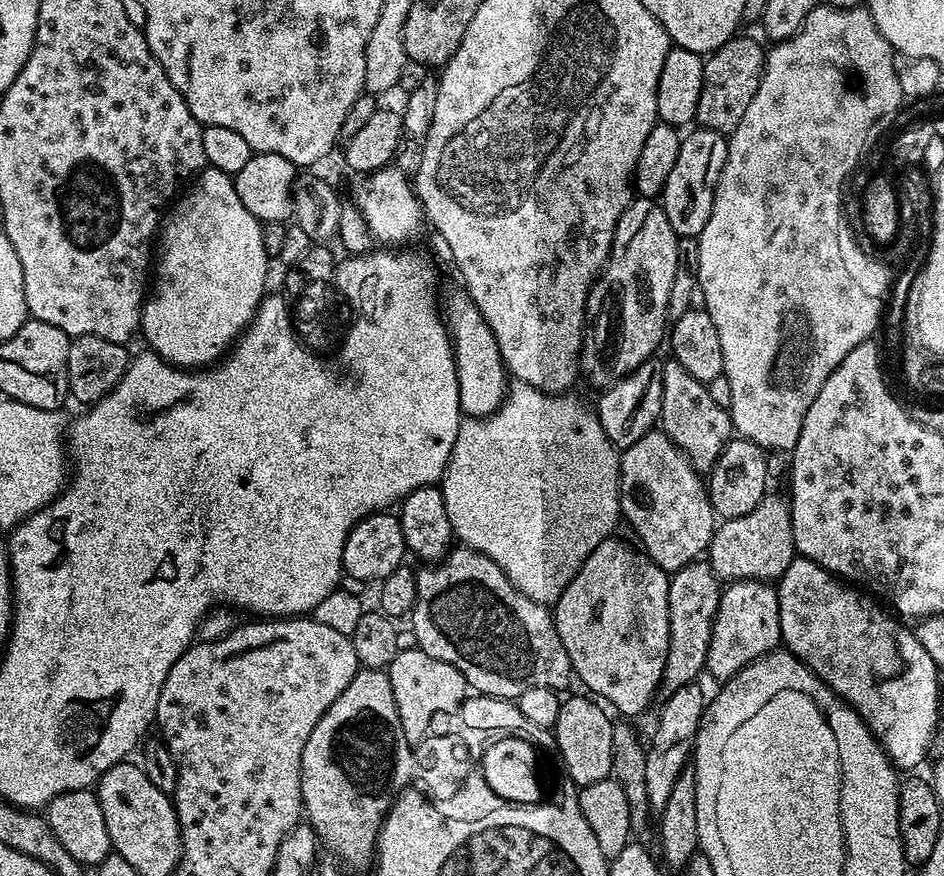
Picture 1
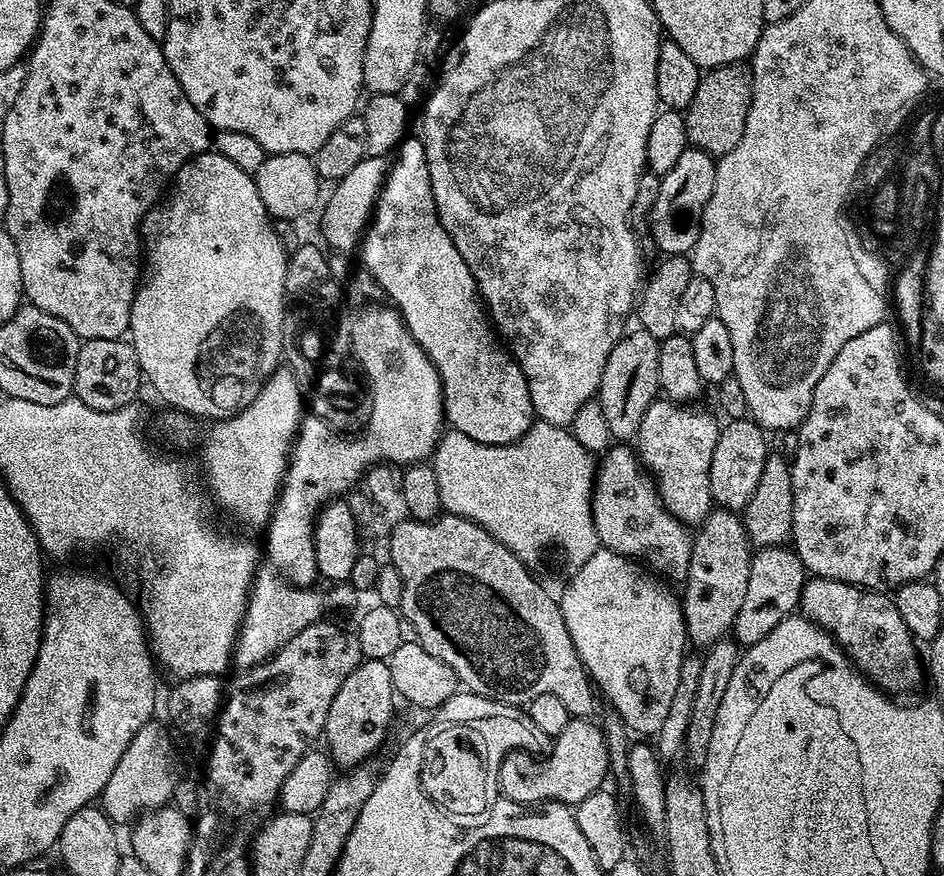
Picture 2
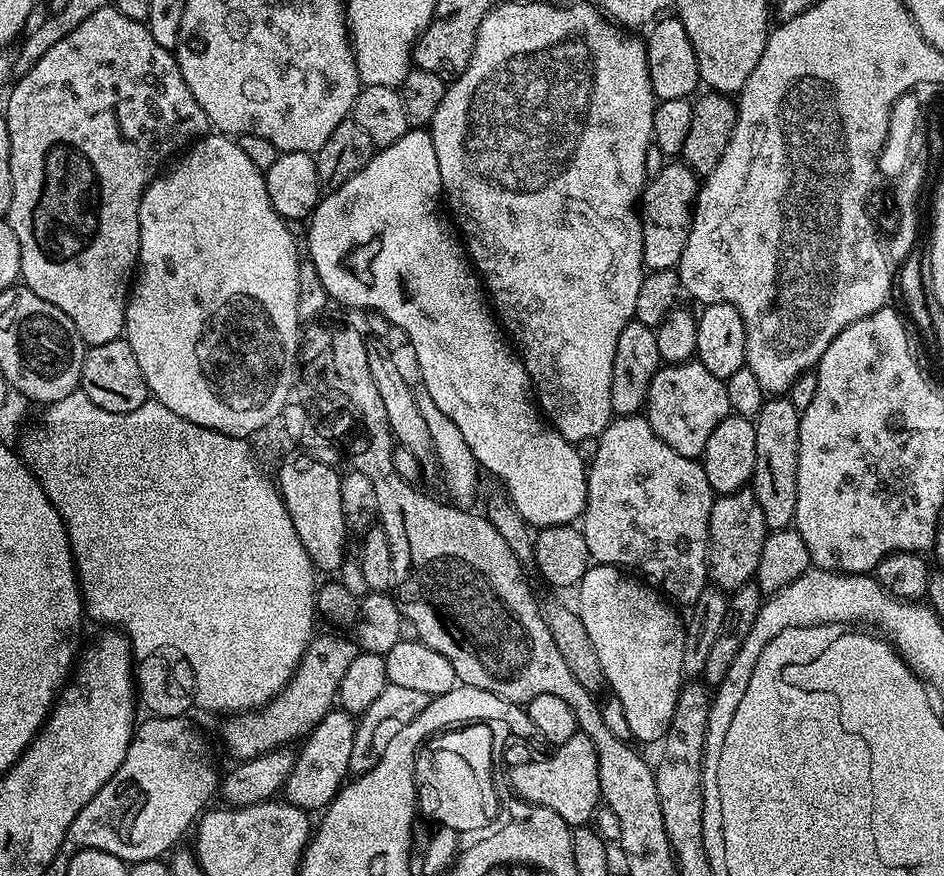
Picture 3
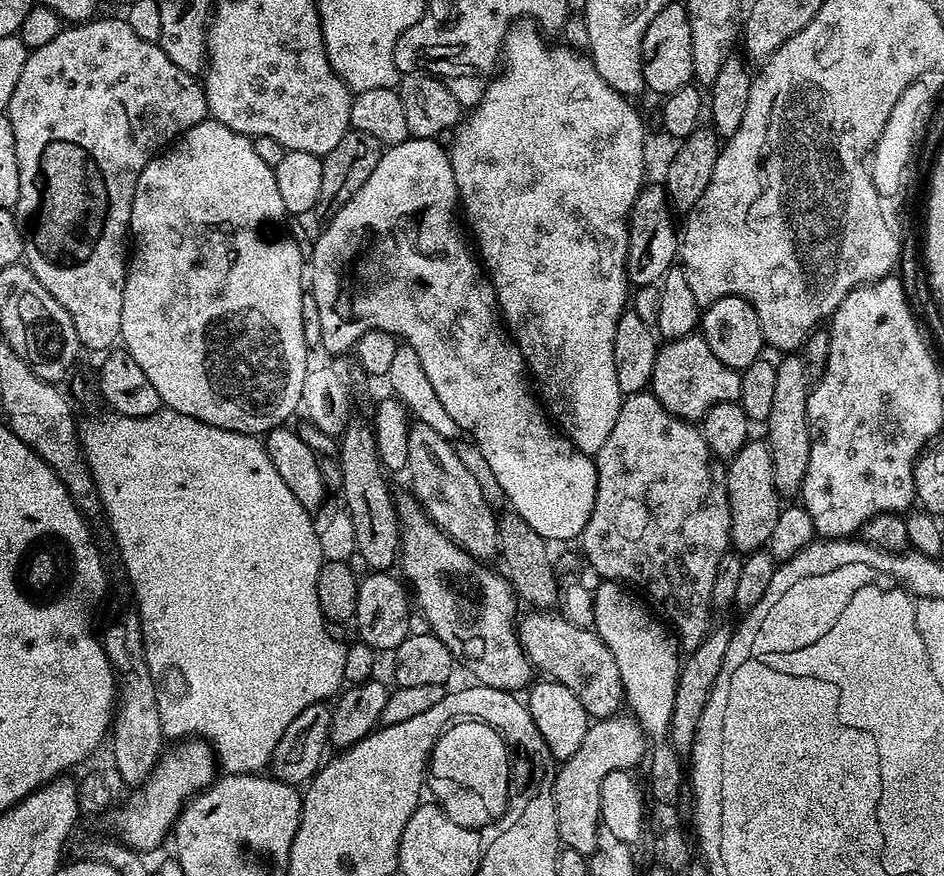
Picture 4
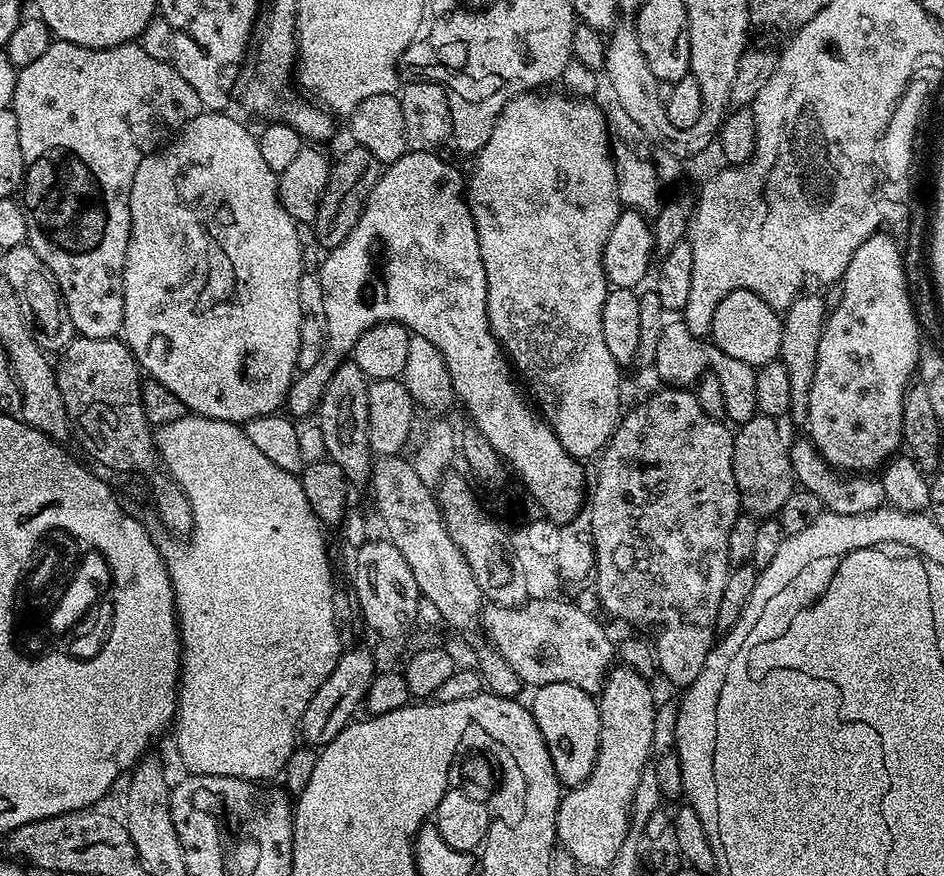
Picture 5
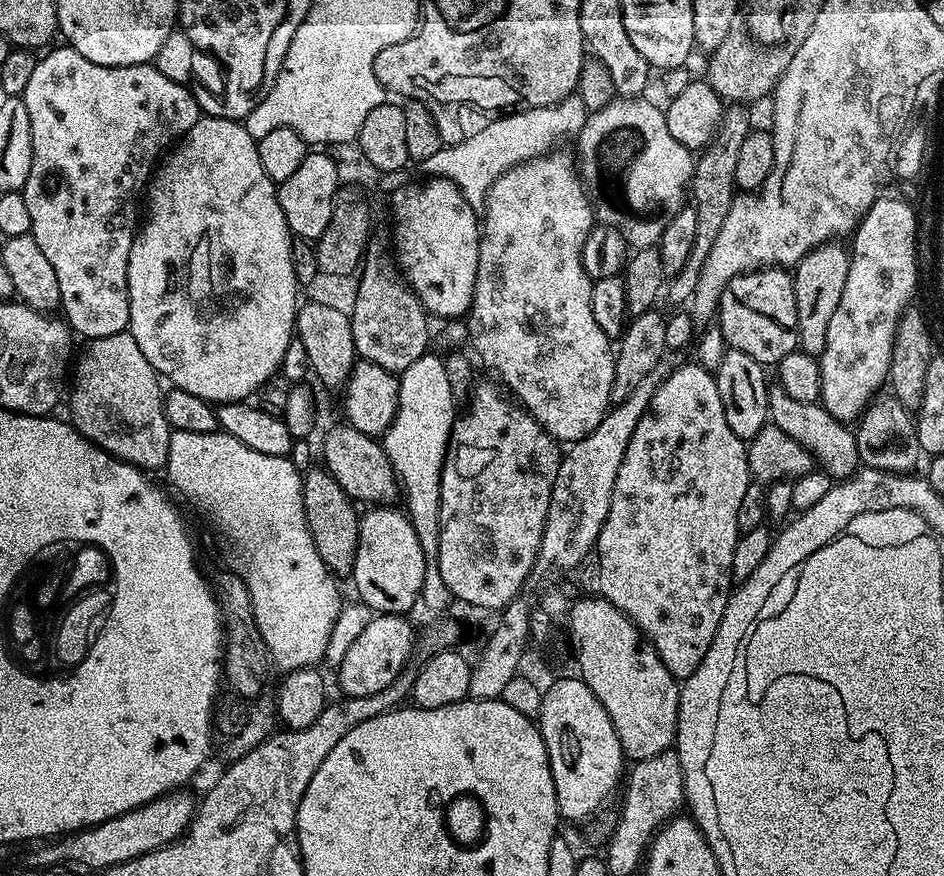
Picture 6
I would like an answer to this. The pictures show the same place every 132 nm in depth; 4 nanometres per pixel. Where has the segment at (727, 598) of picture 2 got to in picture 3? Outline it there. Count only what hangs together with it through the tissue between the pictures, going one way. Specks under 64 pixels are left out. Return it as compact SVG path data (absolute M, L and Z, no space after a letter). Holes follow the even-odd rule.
M751 487L717 495L712 501L708 531L708 575L711 583L717 588L724 589L728 594L738 591L744 584L753 583L758 570L758 558L762 558L762 546L769 531L766 518L762 518L762 506L758 506L758 498L752 493Z

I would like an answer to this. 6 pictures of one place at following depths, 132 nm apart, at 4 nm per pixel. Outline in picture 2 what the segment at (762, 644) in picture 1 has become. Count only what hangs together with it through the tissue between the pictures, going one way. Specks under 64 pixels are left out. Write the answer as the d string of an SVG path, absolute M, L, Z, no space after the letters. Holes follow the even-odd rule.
M788 546L760 548L753 551L750 562L750 582L746 582L746 599L738 609L736 621L730 629L737 644L756 644L778 626L786 616L800 607L800 594L804 589L806 569L800 556Z

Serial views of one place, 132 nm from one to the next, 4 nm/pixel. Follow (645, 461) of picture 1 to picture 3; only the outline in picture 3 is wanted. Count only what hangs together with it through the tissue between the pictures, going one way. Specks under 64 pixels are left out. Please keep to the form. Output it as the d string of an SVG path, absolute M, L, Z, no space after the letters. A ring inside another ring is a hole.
M693 358L682 364L664 364L656 371L650 382L646 415L654 434L658 434L658 438L662 438L662 442L666 442L666 446L678 450L678 454L683 456L700 458L704 455L710 434L714 434L714 426L718 426L718 422L733 415L733 410L730 406L730 394L726 394L725 381L714 378L714 374L710 374L710 370L706 370L706 366L702 366L699 360Z

